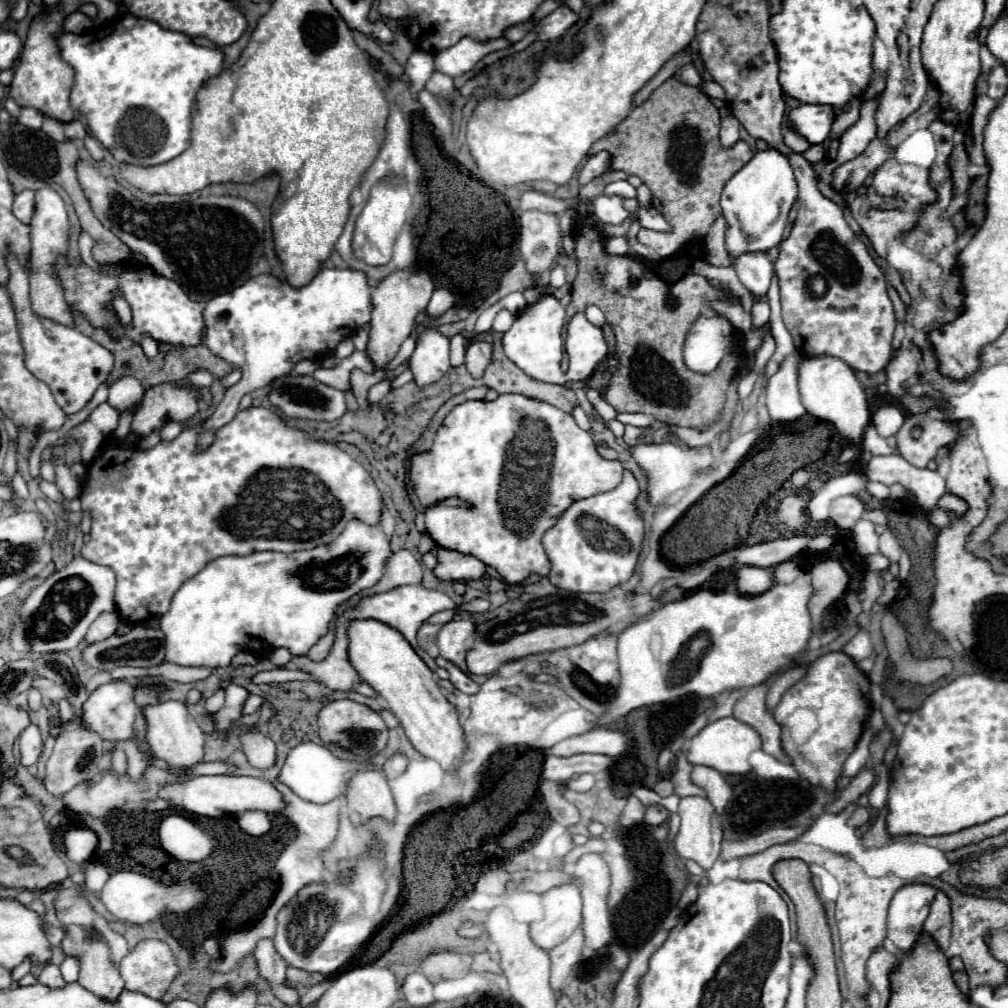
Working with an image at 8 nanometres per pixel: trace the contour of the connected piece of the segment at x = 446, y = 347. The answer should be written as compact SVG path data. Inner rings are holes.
M436 327L426 329L410 357L410 369L418 385L438 381L450 369L450 339Z

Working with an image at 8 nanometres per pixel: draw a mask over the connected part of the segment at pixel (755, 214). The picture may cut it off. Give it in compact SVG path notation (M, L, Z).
M774 147L756 151L754 157L726 183L720 199L728 223L726 249L730 257L742 255L746 251L772 249L782 239L782 233L788 225L788 213L796 197L798 185L794 179L794 169L790 165L790 155Z

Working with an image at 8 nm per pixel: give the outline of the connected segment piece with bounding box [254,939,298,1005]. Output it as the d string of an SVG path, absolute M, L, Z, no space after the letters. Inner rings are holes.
M264 939L264 941L260 941L258 943L258 947L256 947L256 951L254 951L254 957L256 957L256 963L258 963L258 973L260 973L260 977L262 979L266 979L270 985L272 985L272 989L274 989L274 993L276 993L276 997L280 997L280 1001L284 1001L286 1005L290 1005L290 1003L298 1003L298 995L294 995L296 991L292 991L286 983L284 983L284 979L286 979L286 961L276 953L276 949L274 949L274 945L272 945L272 941L270 939Z

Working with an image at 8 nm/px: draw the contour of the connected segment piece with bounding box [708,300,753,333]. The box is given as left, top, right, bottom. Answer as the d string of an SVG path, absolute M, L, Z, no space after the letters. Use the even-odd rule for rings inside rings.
M709 301L708 305L725 315L732 325L740 332L748 332L752 325L752 313L749 315L741 304L732 304L727 301Z

